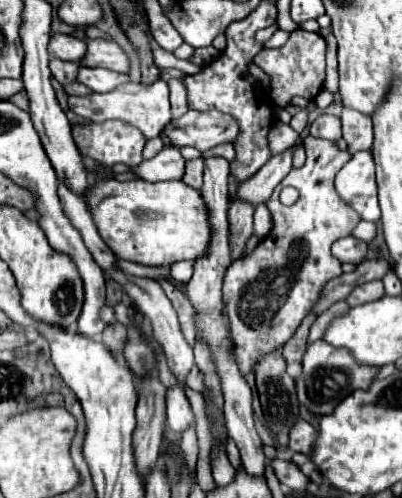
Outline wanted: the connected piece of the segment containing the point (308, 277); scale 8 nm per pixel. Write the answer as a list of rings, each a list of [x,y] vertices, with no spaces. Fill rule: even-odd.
[[[307,136],[307,162],[303,168],[293,168],[285,180],[277,184],[273,190],[269,202],[265,206],[269,208],[273,216],[273,228],[271,232],[261,240],[257,250],[249,254],[247,258],[241,258],[233,262],[225,274],[223,282],[223,298],[227,304],[227,318],[231,324],[231,340],[235,344],[235,356],[241,374],[247,374],[255,364],[257,358],[263,358],[269,350],[281,348],[297,330],[301,320],[309,314],[313,308],[313,302],[321,296],[321,290],[325,288],[325,282],[339,278],[343,274],[341,262],[333,258],[331,244],[343,236],[349,236],[353,232],[353,226],[361,220],[359,214],[335,192],[333,178],[343,168],[343,164],[351,158],[347,150],[339,150],[337,142],[325,142],[323,138]],[[285,186],[293,186],[299,190],[299,200],[293,206],[283,206],[279,202],[279,192]]]

